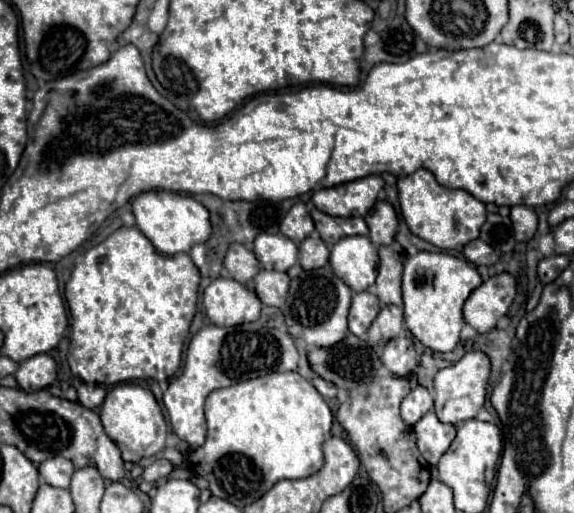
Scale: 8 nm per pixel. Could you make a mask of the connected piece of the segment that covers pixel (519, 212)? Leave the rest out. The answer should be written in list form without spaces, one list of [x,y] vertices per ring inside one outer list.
[[[514,206],[510,210],[510,220],[516,232],[516,240],[518,242],[526,242],[536,234],[536,226],[538,226],[538,218],[536,212],[528,206]]]

